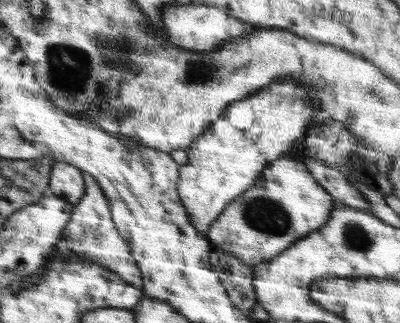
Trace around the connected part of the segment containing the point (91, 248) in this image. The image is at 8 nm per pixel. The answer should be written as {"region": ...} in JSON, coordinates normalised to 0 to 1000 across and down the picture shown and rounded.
{"region":[[[215,536],[215,607],[183,638],[180,675],[153,728],[153,749],[140,755],[143,793],[193,793],[205,805],[223,805],[303,854],[320,879],[353,895],[360,885],[360,858],[350,824],[335,805],[330,771],[295,718],[283,690],[280,638],[273,616],[233,545]]]}

